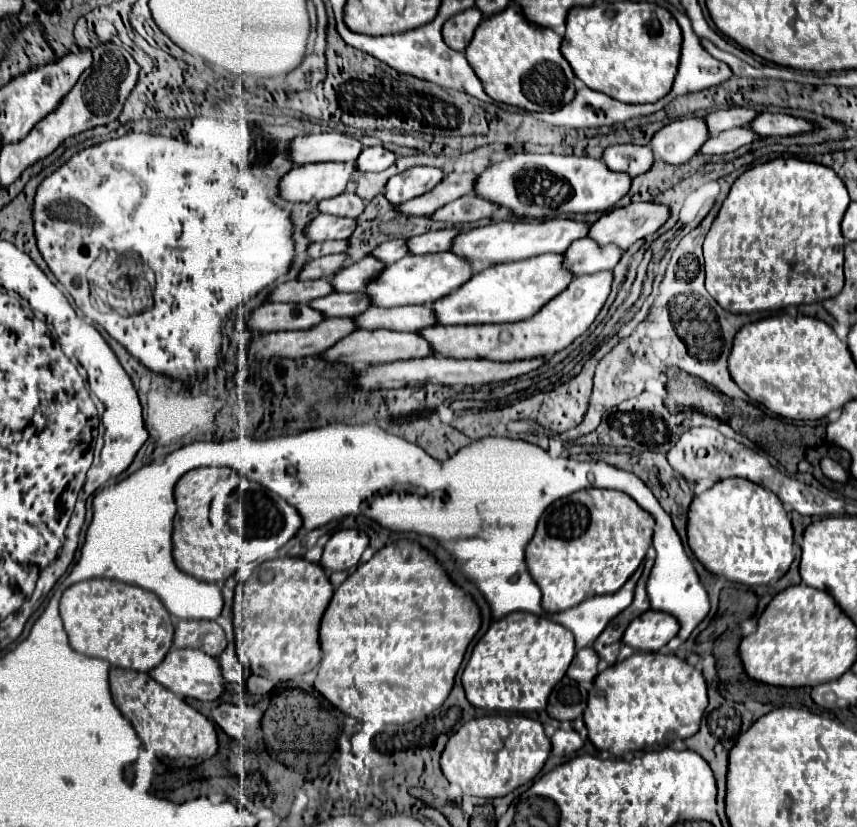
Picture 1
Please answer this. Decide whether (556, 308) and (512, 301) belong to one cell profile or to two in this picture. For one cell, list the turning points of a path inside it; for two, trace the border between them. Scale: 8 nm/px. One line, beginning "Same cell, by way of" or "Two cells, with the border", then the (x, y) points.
Two cells, with the border (438, 324), (484, 325), (530, 319), (547, 305), (551, 299), (565, 291), (576, 276)

